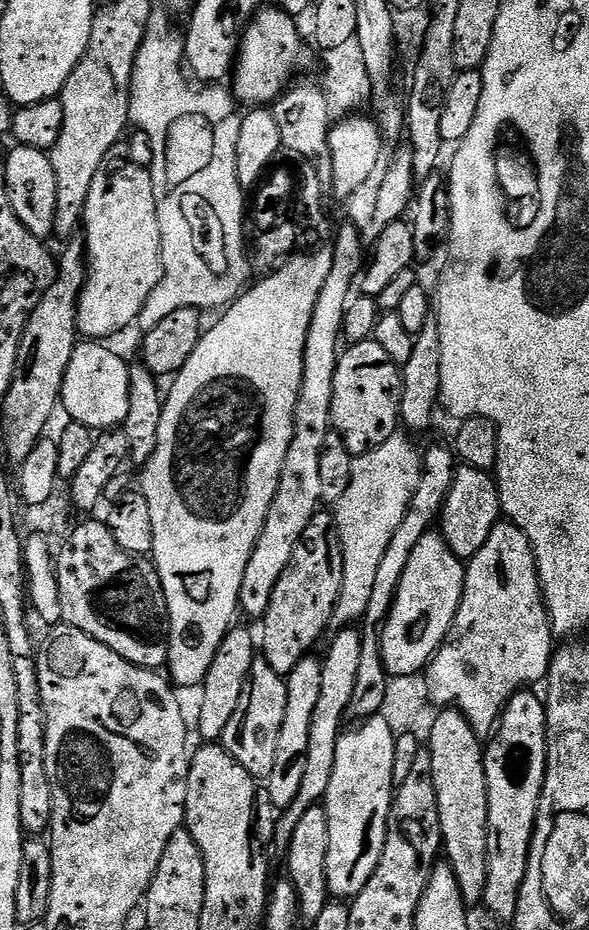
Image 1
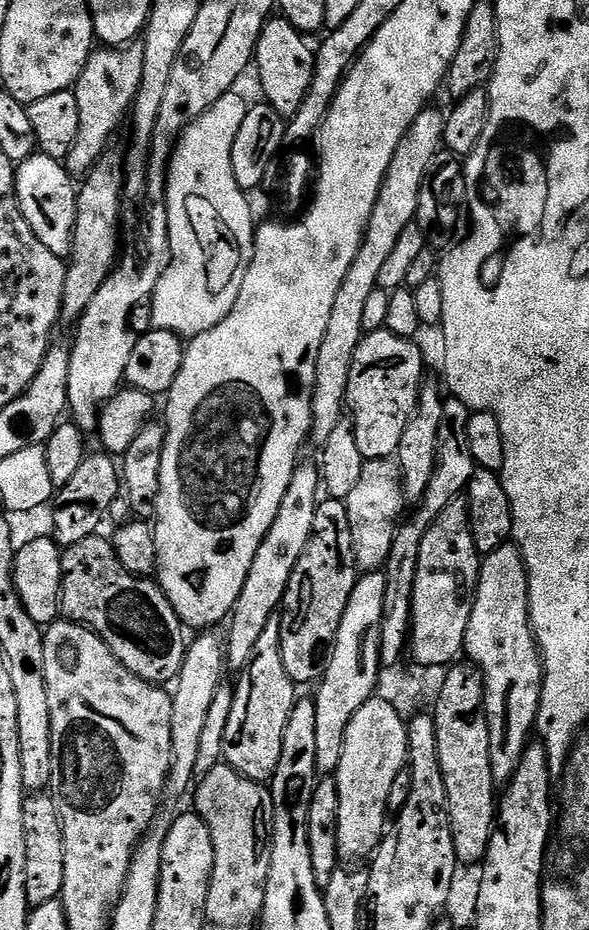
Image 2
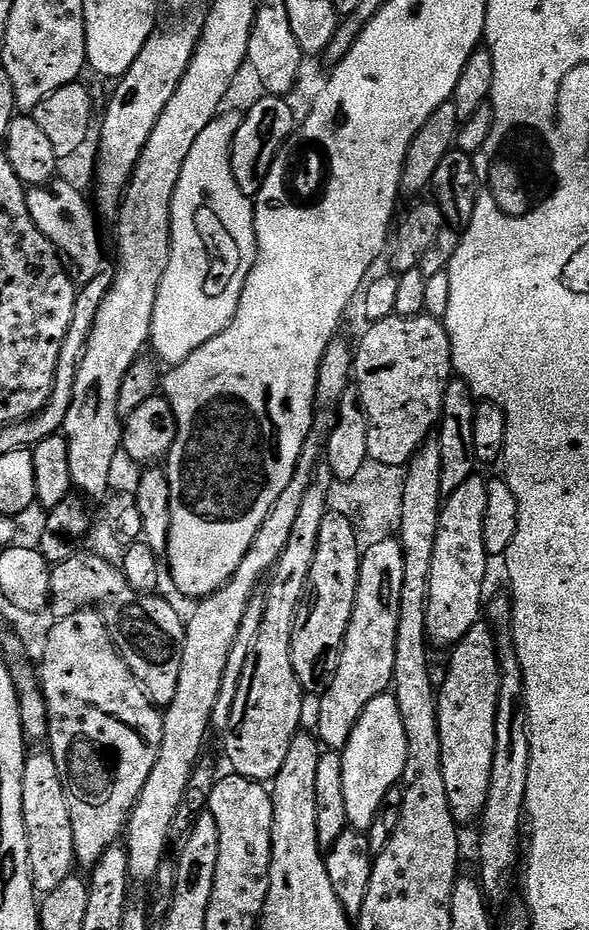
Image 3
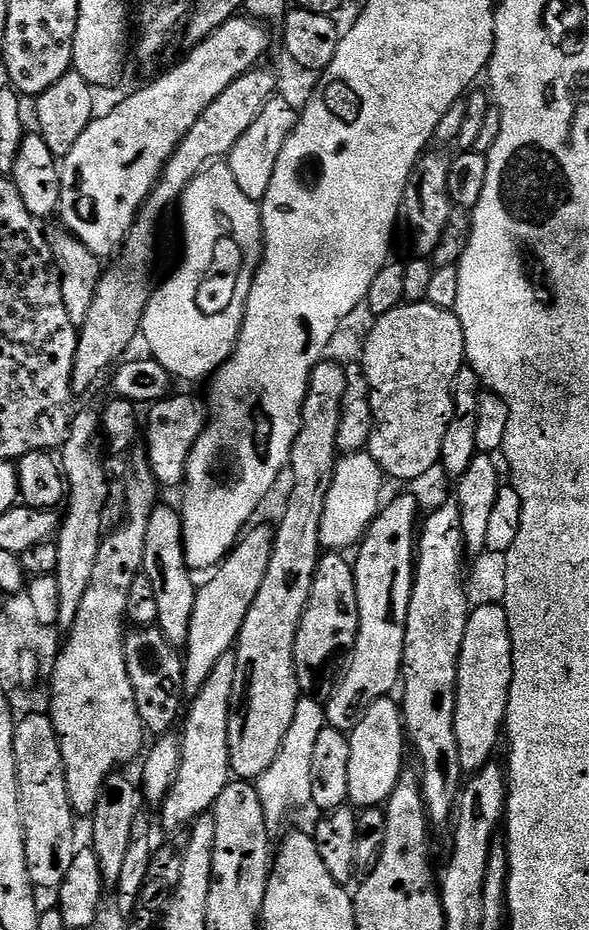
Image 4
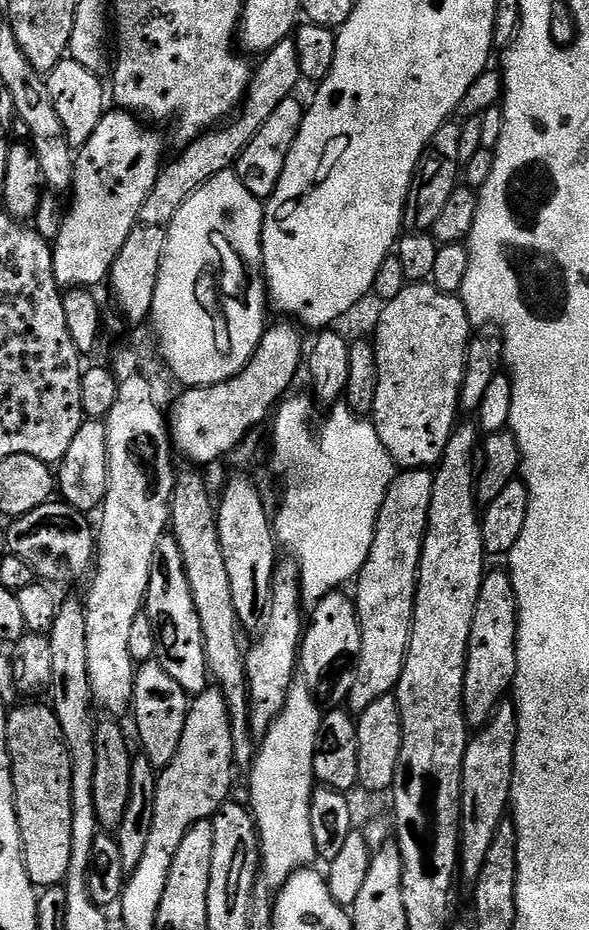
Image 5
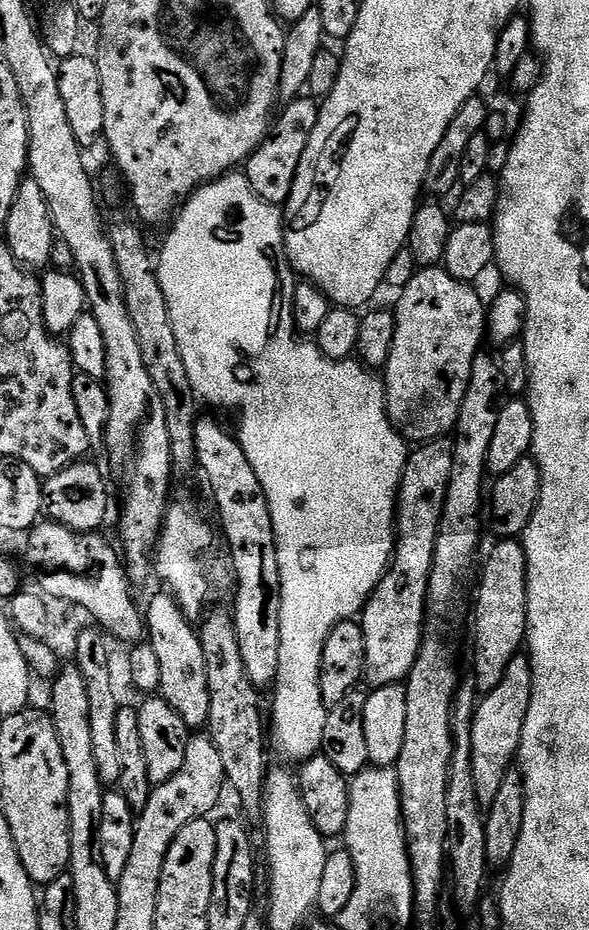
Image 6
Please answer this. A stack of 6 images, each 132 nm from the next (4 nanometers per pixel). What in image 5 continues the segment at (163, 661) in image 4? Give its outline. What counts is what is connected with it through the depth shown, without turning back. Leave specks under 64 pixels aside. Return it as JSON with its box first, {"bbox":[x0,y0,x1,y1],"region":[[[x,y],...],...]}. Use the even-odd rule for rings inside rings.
{"bbox":[130,658,189,770],"region":[[[153,658],[147,660],[135,669],[132,677],[132,703],[130,705],[130,712],[131,715],[136,715],[136,732],[140,735],[141,746],[144,747],[141,748],[142,755],[156,769],[163,770],[174,758],[174,754],[178,754],[178,742],[182,742],[182,730],[186,730],[186,718],[188,717],[189,707],[189,693],[184,692],[182,686],[178,686],[178,682],[174,682],[174,678],[170,678],[170,674],[166,674],[166,670],[161,666],[159,659]]]}

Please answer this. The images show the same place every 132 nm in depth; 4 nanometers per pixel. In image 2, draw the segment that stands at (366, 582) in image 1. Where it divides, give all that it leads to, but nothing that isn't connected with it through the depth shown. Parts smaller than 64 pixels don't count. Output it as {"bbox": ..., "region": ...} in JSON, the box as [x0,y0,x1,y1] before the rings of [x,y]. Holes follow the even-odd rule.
{"bbox":[346,459,406,572],"region":[[[391,459],[367,461],[358,478],[358,486],[350,490],[346,503],[357,569],[364,572],[383,569],[388,563],[394,525],[401,519],[400,507],[406,504],[397,465]]]}

